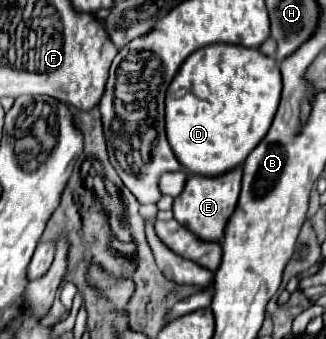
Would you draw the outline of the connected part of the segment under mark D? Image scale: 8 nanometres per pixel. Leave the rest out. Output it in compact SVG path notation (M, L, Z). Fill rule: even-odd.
M210 44L192 52L166 90L166 136L182 168L198 176L218 176L240 164L258 146L272 124L280 102L278 64L256 48L238 44Z

